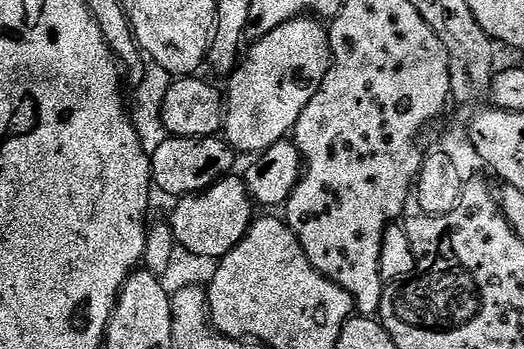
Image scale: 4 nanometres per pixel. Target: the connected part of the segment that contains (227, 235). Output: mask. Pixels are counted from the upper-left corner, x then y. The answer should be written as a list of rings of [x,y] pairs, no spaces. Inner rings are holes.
[[[238,175],[224,177],[203,193],[188,194],[177,200],[170,219],[170,227],[181,248],[194,255],[219,260],[233,250],[246,235],[253,219],[254,203],[243,178]]]

